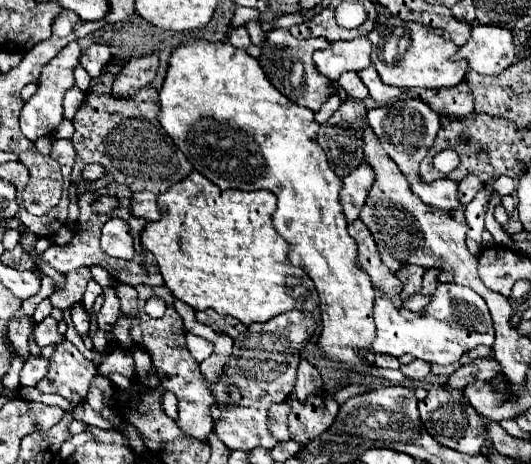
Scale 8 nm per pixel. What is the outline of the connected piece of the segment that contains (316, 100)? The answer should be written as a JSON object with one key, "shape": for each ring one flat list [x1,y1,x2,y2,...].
{"shape":[[270,30,266,44,262,46,262,56,260,56,260,64,264,68,264,58,266,58,266,76,268,80,290,100,294,100,296,104,310,108,312,112,318,112,320,106,330,98,330,82,328,78,324,78,312,60,312,54,318,48,328,46,330,42,326,38,308,38,308,40,296,40,288,30]]}

